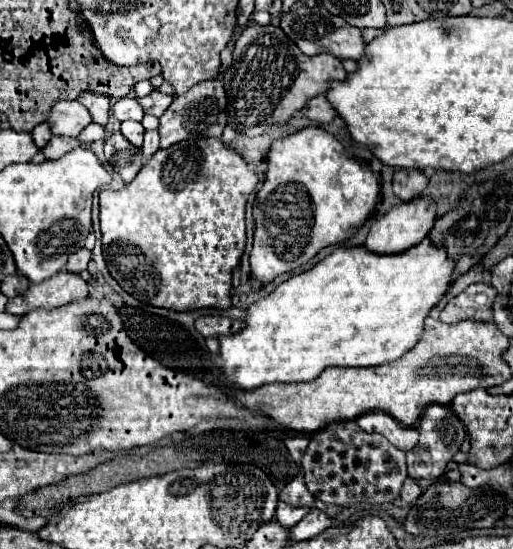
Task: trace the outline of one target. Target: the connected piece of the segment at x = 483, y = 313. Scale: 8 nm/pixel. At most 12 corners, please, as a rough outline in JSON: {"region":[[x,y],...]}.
{"region":[[473,283],[441,311],[443,323],[493,321],[497,293]]}

